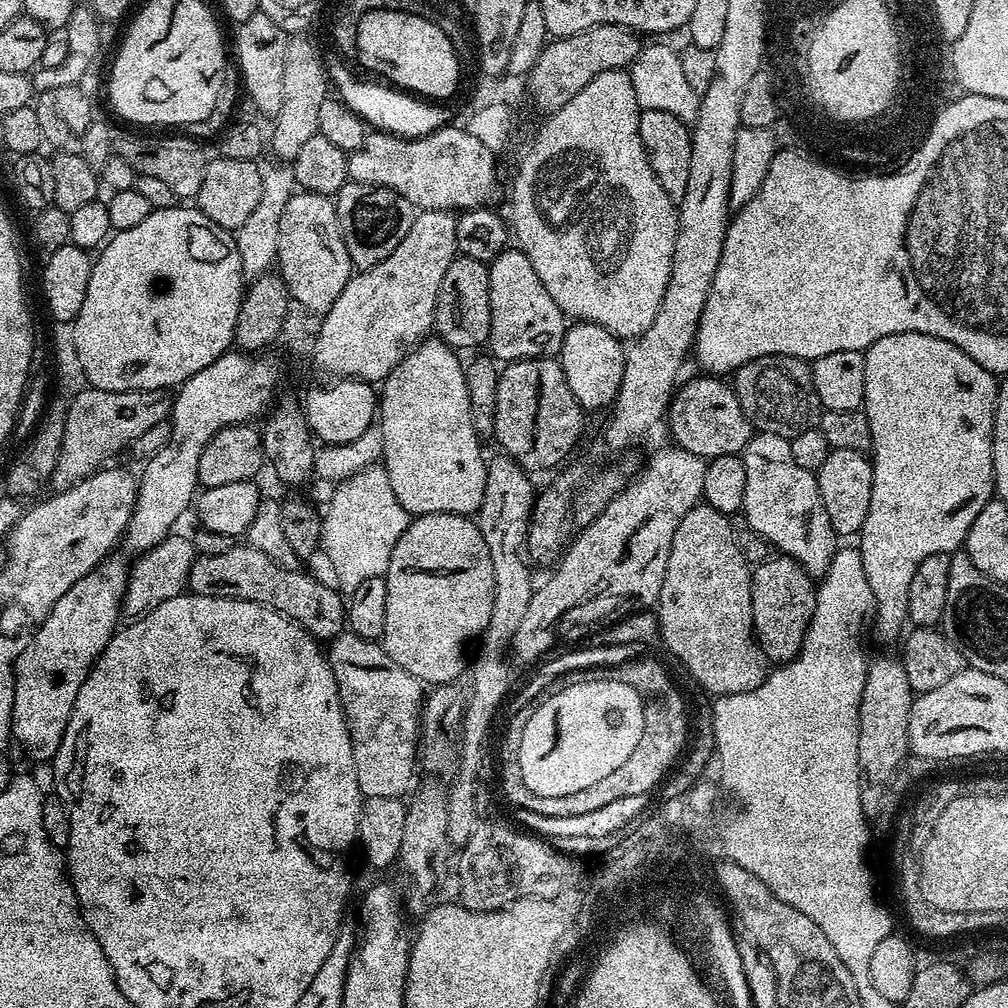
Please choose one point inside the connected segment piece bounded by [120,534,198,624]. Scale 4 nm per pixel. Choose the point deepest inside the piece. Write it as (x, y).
(161, 573)

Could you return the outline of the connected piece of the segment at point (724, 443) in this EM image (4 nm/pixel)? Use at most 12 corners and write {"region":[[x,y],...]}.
{"region":[[712,374],[677,387],[666,413],[675,447],[743,453],[754,429],[735,387]]}

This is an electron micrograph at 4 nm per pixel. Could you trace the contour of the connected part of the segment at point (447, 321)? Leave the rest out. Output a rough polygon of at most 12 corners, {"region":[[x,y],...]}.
{"region":[[457,255],[434,332],[454,350],[487,345],[485,261]]}

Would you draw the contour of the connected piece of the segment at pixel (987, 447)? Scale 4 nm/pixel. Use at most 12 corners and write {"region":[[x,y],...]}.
{"region":[[930,334],[864,352],[876,636],[994,499],[998,380]]}

